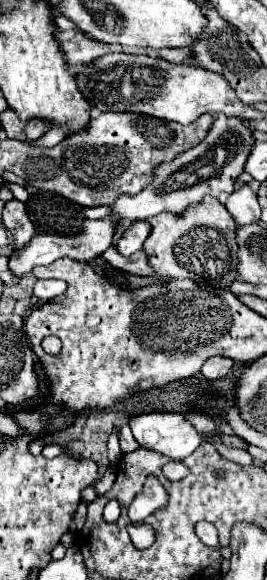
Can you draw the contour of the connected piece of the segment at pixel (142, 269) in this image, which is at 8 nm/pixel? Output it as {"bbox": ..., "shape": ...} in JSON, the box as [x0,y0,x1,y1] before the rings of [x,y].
{"bbox":[103,247,153,275],"shape":[[[109,247],[105,253],[103,253],[103,259],[119,269],[119,271],[125,271],[125,273],[131,273],[131,275],[153,275],[151,267],[147,265],[147,255],[145,251],[139,251],[139,253],[133,253],[131,257],[123,257],[117,253],[115,247]]]}

